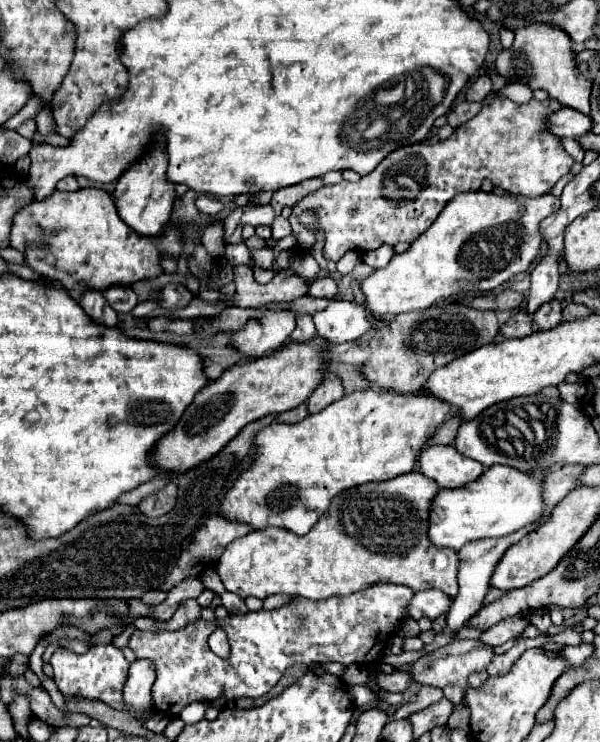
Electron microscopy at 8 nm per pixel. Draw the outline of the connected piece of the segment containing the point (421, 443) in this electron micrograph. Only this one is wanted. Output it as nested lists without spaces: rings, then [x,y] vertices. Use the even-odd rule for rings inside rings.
[[[365,389],[345,395],[343,399],[327,405],[315,415],[307,415],[295,425],[271,425],[255,437],[257,457],[251,469],[235,481],[225,495],[221,511],[225,517],[241,523],[251,523],[255,529],[285,527],[297,535],[305,535],[327,511],[335,495],[369,481],[387,481],[403,473],[411,473],[419,463],[421,449],[433,439],[437,427],[447,419],[451,407],[431,395],[403,395],[397,391]]]

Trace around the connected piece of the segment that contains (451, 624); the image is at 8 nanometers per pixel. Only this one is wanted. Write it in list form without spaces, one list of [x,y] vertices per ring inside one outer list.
[[[537,523],[519,529],[515,535],[507,535],[503,539],[479,539],[475,543],[467,543],[467,547],[459,549],[459,559],[461,559],[461,565],[459,565],[459,593],[455,597],[453,607],[447,613],[447,627],[449,629],[461,629],[463,623],[467,623],[481,609],[483,599],[485,599],[485,595],[487,595],[487,591],[491,587],[491,575],[493,575],[499,559],[503,557],[503,553],[513,543],[517,543],[523,535],[527,535],[533,529],[537,529]]]

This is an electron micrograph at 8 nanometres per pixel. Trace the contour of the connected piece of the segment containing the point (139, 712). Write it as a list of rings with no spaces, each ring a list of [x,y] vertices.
[[[139,659],[131,663],[129,677],[123,687],[125,711],[141,723],[147,723],[155,715],[155,705],[151,703],[153,681],[155,681],[155,667],[151,661]]]

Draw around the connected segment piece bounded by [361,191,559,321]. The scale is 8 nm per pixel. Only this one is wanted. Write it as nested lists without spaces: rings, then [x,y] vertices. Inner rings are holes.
[[[469,191],[469,193],[459,193],[447,207],[439,213],[435,223],[411,243],[407,251],[401,255],[395,255],[387,267],[373,271],[361,285],[361,291],[367,299],[365,307],[375,315],[377,319],[391,321],[399,313],[409,313],[409,311],[423,311],[435,305],[437,301],[449,299],[453,295],[461,293],[487,293],[509,281],[511,277],[525,273],[533,259],[541,251],[543,235],[541,235],[541,221],[553,215],[559,209],[559,197],[553,193],[527,199],[523,195],[497,195],[497,193],[487,193],[487,191]]]

